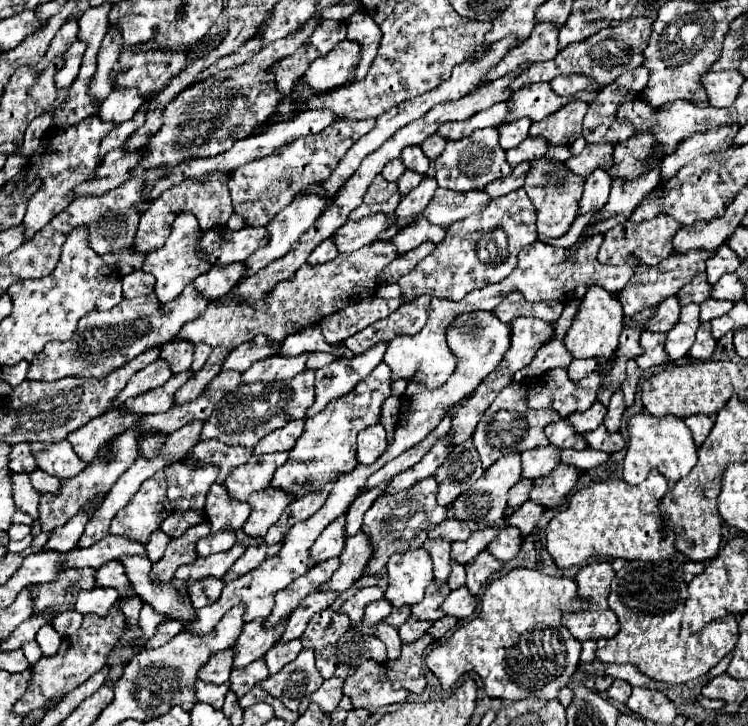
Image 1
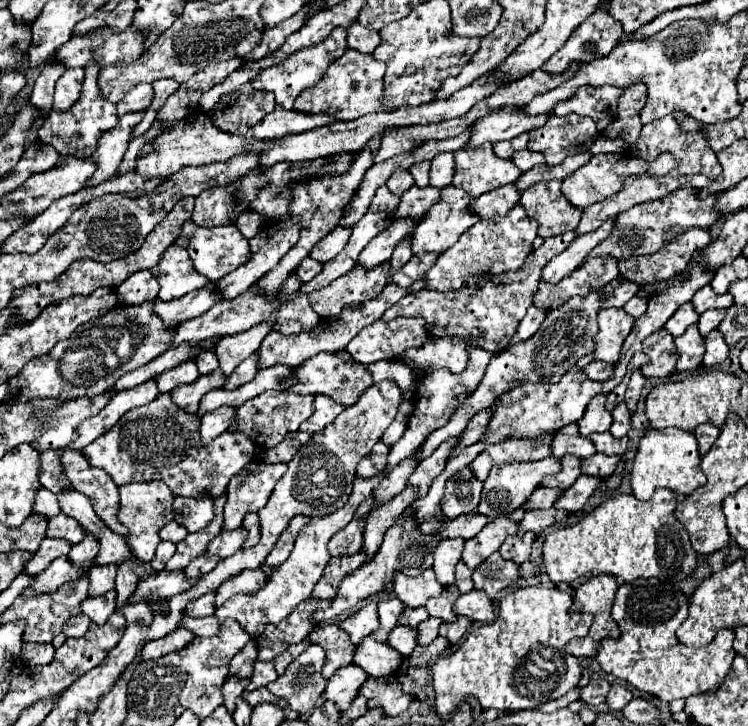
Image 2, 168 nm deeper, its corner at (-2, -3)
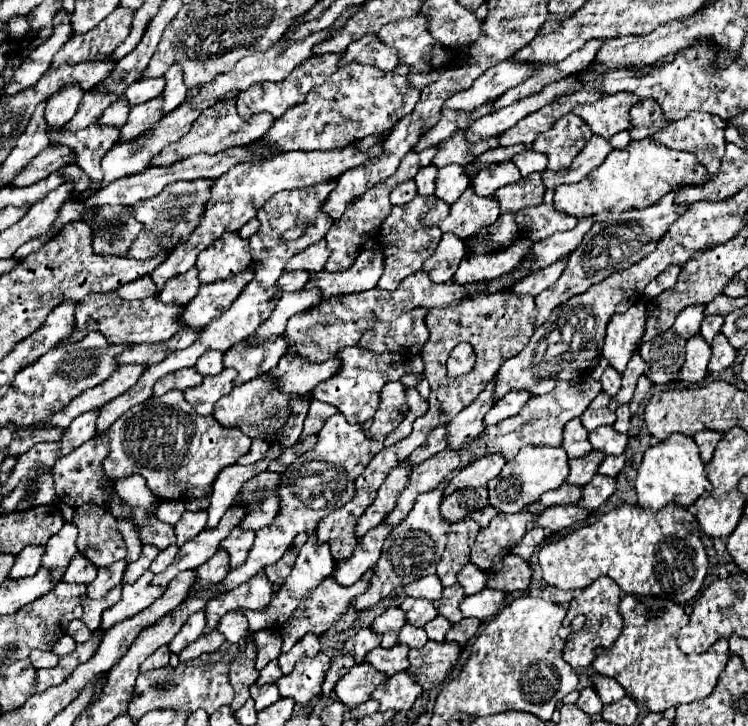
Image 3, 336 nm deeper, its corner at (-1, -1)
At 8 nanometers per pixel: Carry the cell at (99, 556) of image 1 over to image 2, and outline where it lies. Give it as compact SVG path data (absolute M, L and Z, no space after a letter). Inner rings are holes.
M67 556L57 558L47 566L47 570L43 570L41 574L37 574L37 578L33 578L31 586L27 586L23 596L41 596L43 592L57 592L65 582L77 580L79 574L81 570L73 566Z

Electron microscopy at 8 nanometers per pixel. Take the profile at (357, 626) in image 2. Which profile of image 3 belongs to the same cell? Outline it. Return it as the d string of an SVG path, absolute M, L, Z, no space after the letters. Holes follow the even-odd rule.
M362 626L354 632L350 644L352 644L354 660L360 664L360 662L364 662L366 652L370 652L370 648L378 646L378 634L372 630L372 626Z

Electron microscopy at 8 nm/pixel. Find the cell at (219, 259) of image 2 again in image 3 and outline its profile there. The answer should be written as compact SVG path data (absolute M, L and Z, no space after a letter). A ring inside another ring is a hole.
M224 232L210 248L202 250L196 260L196 268L202 284L224 280L232 274L238 274L246 264L250 264L248 240L240 238L236 232Z

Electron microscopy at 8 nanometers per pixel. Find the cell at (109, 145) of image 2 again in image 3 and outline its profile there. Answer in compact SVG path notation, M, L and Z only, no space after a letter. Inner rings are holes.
M154 98L154 100L148 100L148 102L142 102L138 106L134 106L130 110L130 118L128 122L122 126L122 132L120 132L120 140L130 140L130 138L136 138L140 136L144 130L152 128L152 124L158 122L158 118L162 118L162 98Z

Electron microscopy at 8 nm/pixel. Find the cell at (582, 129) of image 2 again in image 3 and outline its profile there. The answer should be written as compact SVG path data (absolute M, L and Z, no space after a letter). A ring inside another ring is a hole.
M566 114L552 124L550 130L536 136L532 150L548 156L550 170L564 170L572 164L576 154L592 138L588 124L574 114Z

